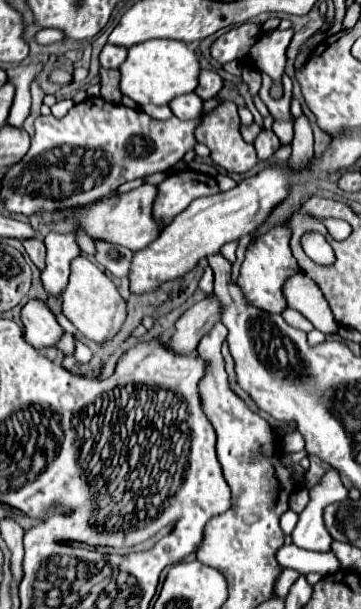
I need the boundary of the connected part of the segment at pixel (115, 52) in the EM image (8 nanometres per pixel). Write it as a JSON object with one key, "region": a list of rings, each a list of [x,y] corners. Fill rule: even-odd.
{"region":[[[107,43],[99,55],[99,61],[101,61],[101,67],[105,69],[117,69],[121,65],[121,61],[125,59],[127,55],[127,49],[125,47],[119,47],[119,45],[111,45]]]}

